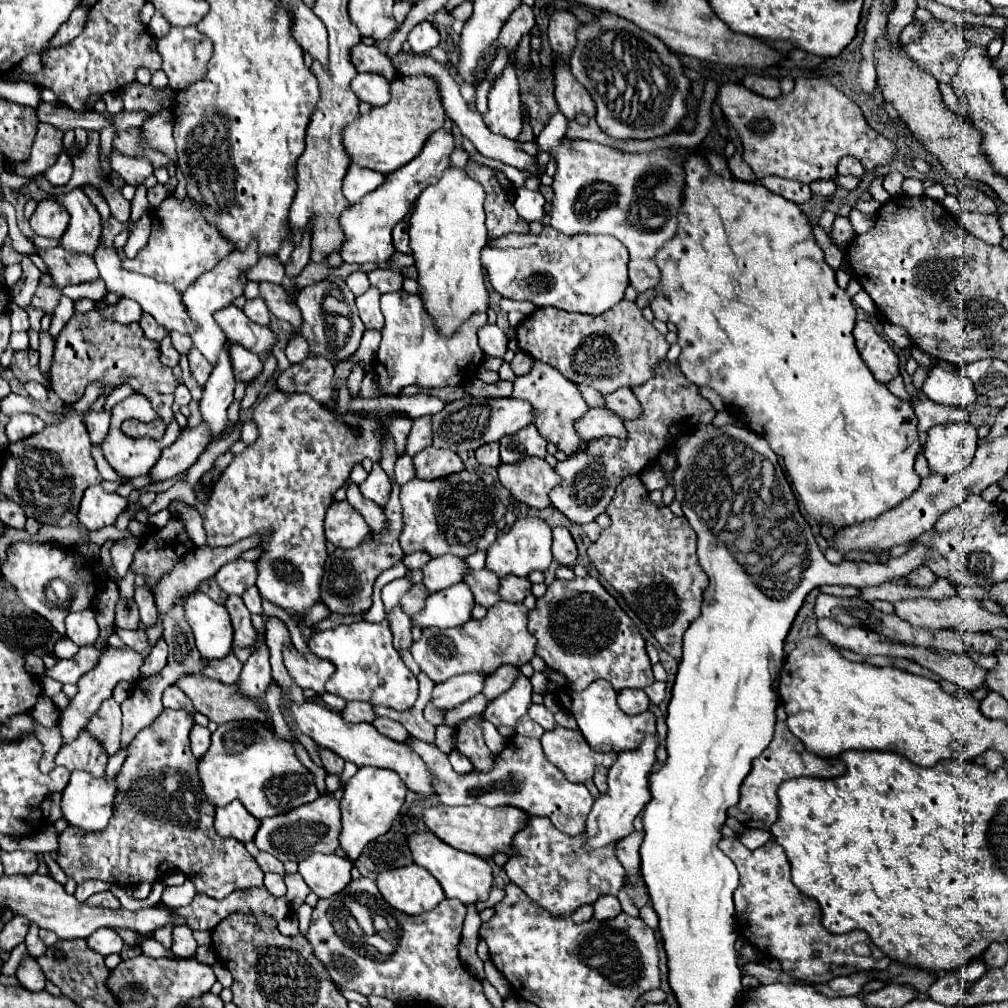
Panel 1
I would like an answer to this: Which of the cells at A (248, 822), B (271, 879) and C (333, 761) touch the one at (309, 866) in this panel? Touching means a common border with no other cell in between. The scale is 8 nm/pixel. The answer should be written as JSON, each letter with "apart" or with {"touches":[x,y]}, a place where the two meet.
{"A":"apart","B":"apart","C":"apart"}

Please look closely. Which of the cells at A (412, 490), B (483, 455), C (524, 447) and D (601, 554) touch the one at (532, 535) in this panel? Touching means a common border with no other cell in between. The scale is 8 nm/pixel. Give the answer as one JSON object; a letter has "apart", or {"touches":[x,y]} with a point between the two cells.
{"A":{"touches":[493,541]},"B":"apart","C":"apart","D":"apart"}

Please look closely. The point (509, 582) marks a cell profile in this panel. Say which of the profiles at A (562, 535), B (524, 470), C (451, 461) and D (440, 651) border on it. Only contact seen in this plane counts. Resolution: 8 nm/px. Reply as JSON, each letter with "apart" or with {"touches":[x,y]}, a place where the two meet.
{"A":"apart","B":"apart","C":"apart","D":{"touches":[511,602]}}

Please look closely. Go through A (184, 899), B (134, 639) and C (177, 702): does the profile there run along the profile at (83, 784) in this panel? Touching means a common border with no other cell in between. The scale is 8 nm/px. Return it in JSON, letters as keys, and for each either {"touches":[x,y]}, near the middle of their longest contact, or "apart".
{"A":"apart","B":"apart","C":"apart"}

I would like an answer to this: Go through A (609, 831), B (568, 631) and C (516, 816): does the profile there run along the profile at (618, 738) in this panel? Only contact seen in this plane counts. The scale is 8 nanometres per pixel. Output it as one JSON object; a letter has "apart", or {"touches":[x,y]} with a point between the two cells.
{"A":{"touches":[639,744]},"B":{"touches":[590,684]},"C":"apart"}

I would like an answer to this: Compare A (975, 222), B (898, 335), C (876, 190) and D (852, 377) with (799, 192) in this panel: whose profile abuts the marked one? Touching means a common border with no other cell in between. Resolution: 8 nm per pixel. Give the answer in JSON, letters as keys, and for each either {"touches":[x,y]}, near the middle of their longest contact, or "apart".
{"A":"apart","B":"apart","C":"apart","D":{"touches":[778,193]}}

